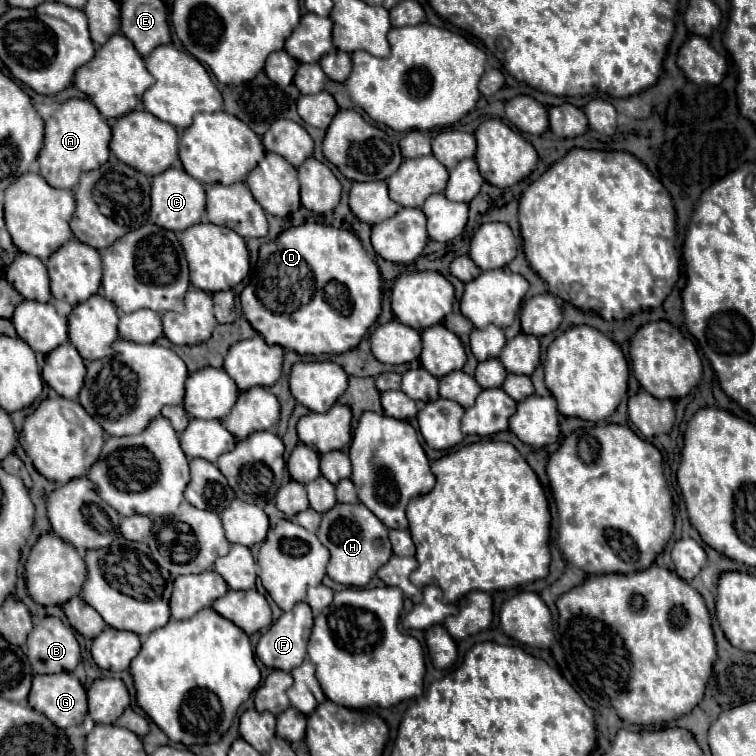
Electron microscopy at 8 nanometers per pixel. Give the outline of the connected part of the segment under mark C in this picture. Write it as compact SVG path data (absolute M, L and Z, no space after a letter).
M168 168L162 174L152 178L150 198L152 198L150 220L154 224L158 224L160 228L168 228L172 232L178 232L178 230L190 228L192 224L198 224L206 210L206 192L204 192L202 182L188 176L188 172L176 170L176 168Z

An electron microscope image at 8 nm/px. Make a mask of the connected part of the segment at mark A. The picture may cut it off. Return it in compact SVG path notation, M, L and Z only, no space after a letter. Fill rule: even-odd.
M70 98L46 120L44 146L38 156L40 174L54 188L70 190L78 184L82 172L98 168L108 160L110 140L112 140L112 130L106 118L98 112L98 108L90 100Z

